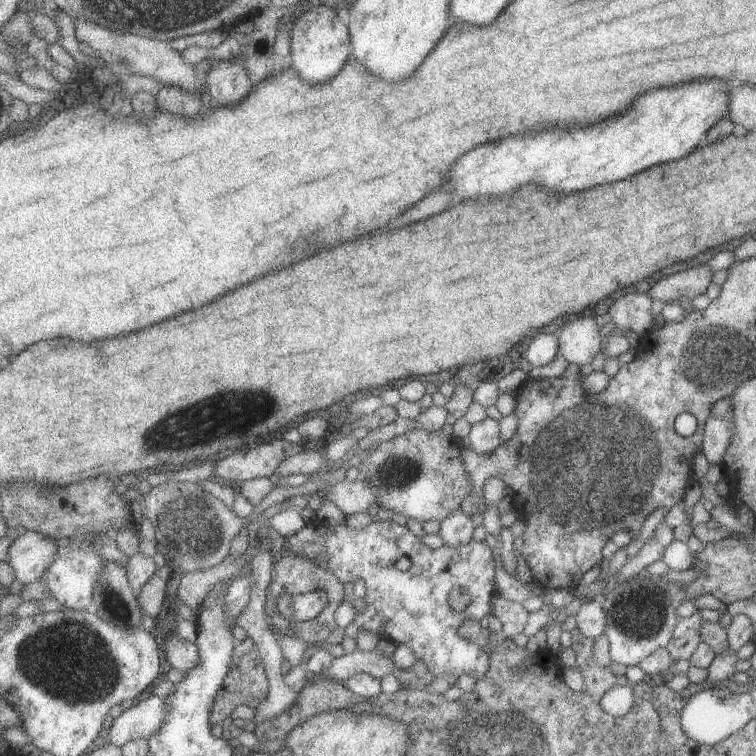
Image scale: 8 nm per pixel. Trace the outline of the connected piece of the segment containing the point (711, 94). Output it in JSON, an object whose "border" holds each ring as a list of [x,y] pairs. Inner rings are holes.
{"border":[[[708,78],[708,80],[684,82],[680,86],[656,88],[644,94],[638,94],[638,98],[630,104],[630,108],[624,114],[618,114],[618,116],[614,114],[610,118],[606,116],[606,120],[600,120],[588,126],[578,128],[574,124],[574,128],[558,128],[558,130],[542,132],[534,136],[512,136],[506,140],[480,146],[474,152],[468,152],[466,156],[462,156],[458,162],[454,162],[452,172],[450,172],[452,192],[460,200],[478,198],[478,196],[514,196],[522,186],[530,182],[530,184],[546,186],[556,192],[560,190],[560,194],[574,194],[574,192],[582,192],[594,186],[614,184],[618,180],[630,178],[636,172],[642,172],[660,162],[680,160],[682,156],[690,154],[696,148],[700,138],[714,124],[728,117],[730,87],[733,85],[726,80]]]}

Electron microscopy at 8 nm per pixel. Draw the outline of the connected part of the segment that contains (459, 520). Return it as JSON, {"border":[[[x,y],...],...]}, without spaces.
{"border":[[[462,509],[454,512],[454,516],[442,521],[442,530],[439,535],[449,547],[460,548],[460,546],[472,544],[476,538],[474,532],[476,532],[476,522]]]}

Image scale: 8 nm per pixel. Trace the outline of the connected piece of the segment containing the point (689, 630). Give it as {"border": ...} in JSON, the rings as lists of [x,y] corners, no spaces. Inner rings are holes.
{"border":[[[698,609],[690,617],[681,618],[674,627],[670,642],[665,646],[675,661],[689,660],[702,642],[702,617]]]}

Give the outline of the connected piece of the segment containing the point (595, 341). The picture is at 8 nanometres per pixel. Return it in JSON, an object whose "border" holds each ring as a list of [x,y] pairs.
{"border":[[[592,315],[566,322],[558,332],[560,355],[579,367],[592,364],[596,354],[602,350],[600,329]]]}

